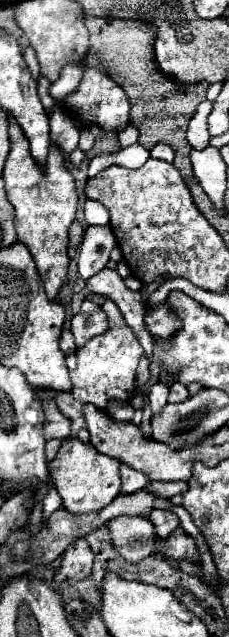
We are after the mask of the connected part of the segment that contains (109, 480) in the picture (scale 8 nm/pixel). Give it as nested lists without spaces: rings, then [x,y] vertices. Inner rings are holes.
[[[79,438],[61,442],[55,458],[49,462],[49,472],[55,490],[63,500],[65,510],[73,514],[87,514],[101,510],[119,494],[121,488],[119,462],[115,458],[107,458],[99,454],[93,446],[83,444]]]

